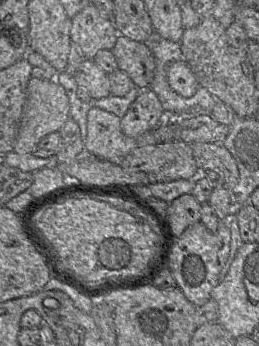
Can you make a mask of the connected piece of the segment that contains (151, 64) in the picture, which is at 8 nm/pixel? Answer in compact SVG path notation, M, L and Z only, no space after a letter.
M119 36L112 52L118 69L125 72L138 89L150 88L156 63L151 50L145 43Z

